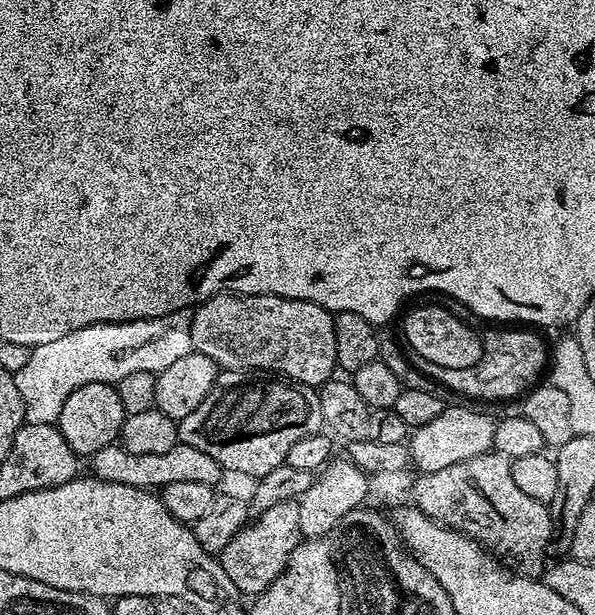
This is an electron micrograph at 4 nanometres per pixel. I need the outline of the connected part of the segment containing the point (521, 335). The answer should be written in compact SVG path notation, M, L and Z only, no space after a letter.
M489 327L481 337L481 358L479 363L471 367L439 367L439 363L427 363L423 355L415 352L408 354L409 362L423 375L440 383L442 390L450 389L453 393L462 393L465 397L474 397L477 401L509 401L512 397L520 398L522 394L533 388L542 380L547 369L547 345L541 342L537 331L530 331L525 327Z

